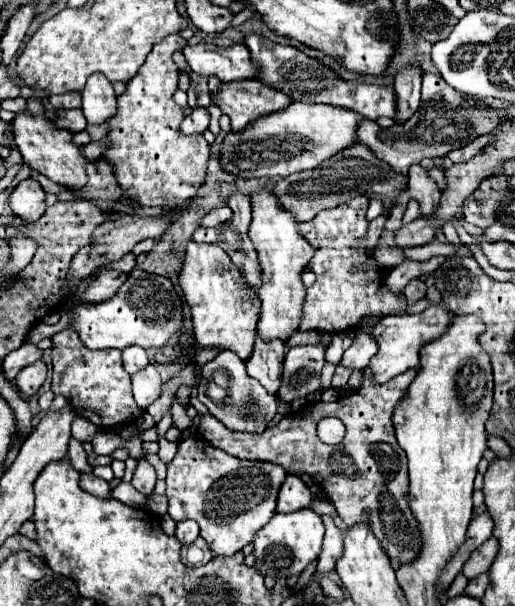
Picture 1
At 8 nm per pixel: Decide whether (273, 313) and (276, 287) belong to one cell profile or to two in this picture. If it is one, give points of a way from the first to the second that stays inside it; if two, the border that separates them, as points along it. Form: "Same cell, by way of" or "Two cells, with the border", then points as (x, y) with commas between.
Same cell, by way of (273, 300)

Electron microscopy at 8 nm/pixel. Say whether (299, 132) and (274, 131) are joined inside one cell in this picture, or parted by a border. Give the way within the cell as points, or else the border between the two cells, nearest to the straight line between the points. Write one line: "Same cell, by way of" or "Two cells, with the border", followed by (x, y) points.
Same cell, by way of (290, 119)

